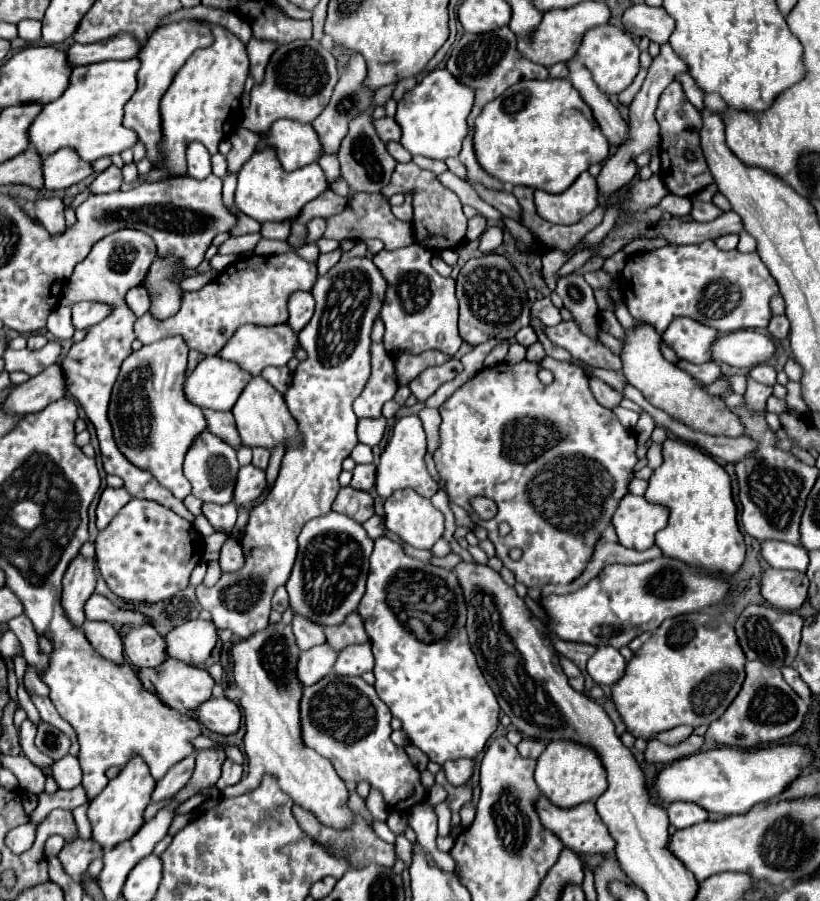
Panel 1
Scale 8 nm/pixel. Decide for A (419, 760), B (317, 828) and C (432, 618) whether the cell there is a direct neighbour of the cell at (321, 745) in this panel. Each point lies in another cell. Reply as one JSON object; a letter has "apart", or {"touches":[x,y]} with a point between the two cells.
{"A":{"touches":[411,760]},"B":"apart","C":{"touches":[382,700]}}

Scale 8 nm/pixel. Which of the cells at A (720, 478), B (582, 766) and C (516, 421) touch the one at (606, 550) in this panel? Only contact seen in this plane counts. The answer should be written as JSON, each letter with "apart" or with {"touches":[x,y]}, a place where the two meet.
{"A":{"touches":[659,549]},"B":"apart","C":{"touches":[580,575]}}

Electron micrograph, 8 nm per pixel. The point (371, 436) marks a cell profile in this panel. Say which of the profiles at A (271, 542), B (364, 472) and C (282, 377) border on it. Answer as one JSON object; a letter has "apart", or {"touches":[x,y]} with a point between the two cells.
{"A":{"touches":[356,431]},"B":"apart","C":"apart"}

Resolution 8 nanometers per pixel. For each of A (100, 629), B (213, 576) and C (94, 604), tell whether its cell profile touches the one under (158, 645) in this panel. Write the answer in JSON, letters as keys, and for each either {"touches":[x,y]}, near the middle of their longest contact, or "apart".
{"A":{"touches":[122,649]},"B":"apart","C":{"touches":[140,625]}}

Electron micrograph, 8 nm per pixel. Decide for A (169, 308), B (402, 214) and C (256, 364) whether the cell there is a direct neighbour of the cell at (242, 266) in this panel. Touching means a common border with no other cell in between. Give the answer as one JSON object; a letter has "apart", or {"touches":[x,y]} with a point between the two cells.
{"A":{"touches":[170,315]},"B":"apart","C":{"touches":[252,324]}}

